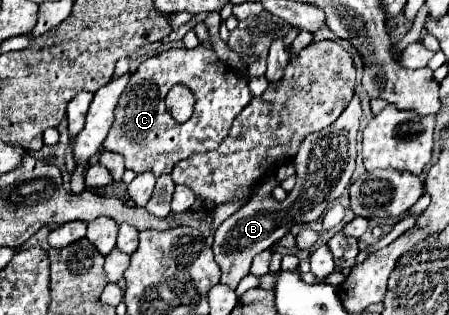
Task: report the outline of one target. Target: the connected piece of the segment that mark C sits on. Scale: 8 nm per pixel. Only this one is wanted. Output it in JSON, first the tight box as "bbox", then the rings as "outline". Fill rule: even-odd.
{"bbox":[103,44,253,176],"outline":[[[199,44],[193,50],[187,50],[187,48],[165,50],[157,56],[143,60],[141,66],[131,74],[131,80],[129,80],[129,84],[127,84],[125,92],[121,94],[119,104],[115,108],[115,120],[109,130],[109,136],[103,142],[103,148],[109,152],[121,154],[125,158],[125,168],[129,168],[137,174],[145,172],[145,170],[151,170],[155,176],[171,174],[171,170],[177,162],[181,162],[193,154],[219,148],[223,138],[229,134],[233,120],[251,102],[251,98],[253,98],[253,94],[247,88],[247,78],[235,76],[233,68],[227,66],[225,62],[221,62],[211,48],[205,48],[203,44]],[[173,84],[185,84],[195,94],[196,103],[193,115],[183,124],[173,120],[165,108],[165,94],[169,92],[169,88]]]}

